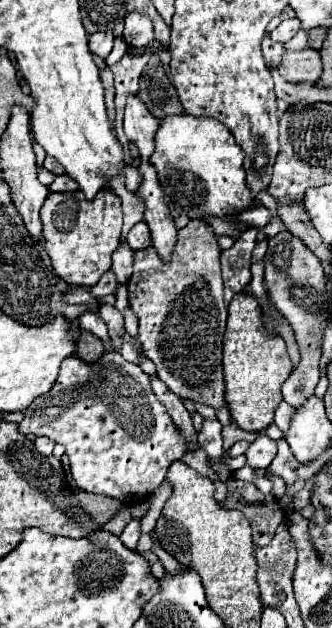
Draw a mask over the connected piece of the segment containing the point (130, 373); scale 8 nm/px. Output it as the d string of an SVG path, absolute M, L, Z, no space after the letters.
M104 351L94 363L86 363L78 355L66 357L56 383L48 393L32 401L32 405L24 411L24 421L18 429L24 435L44 435L64 445L70 459L70 473L80 489L114 497L126 505L128 499L130 503L138 503L150 497L152 491L162 485L168 465L180 460L188 449L188 439L184 439L178 427L174 427L174 421L162 403L154 399L148 375L136 363L130 363L120 353L112 351Z

